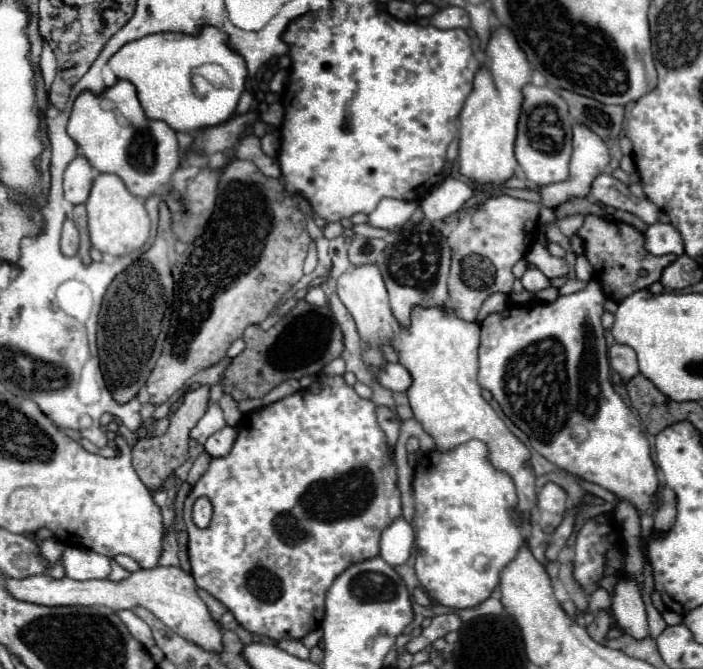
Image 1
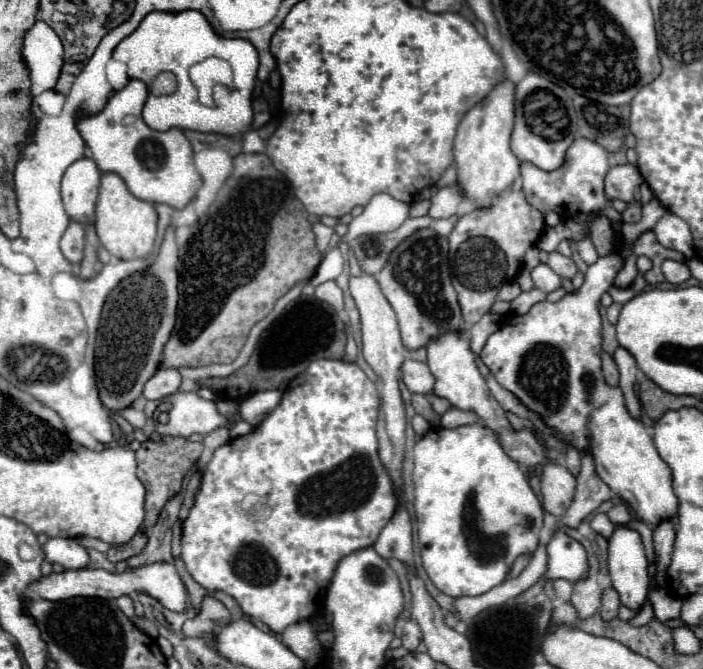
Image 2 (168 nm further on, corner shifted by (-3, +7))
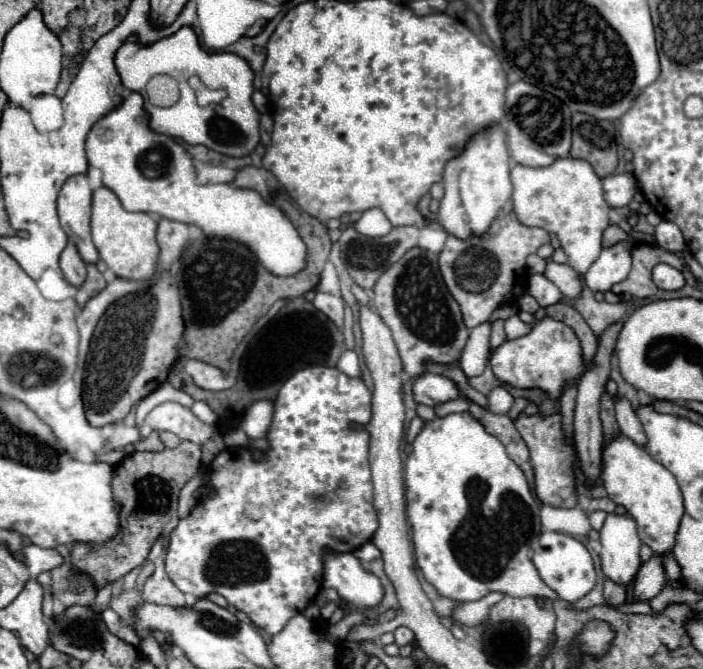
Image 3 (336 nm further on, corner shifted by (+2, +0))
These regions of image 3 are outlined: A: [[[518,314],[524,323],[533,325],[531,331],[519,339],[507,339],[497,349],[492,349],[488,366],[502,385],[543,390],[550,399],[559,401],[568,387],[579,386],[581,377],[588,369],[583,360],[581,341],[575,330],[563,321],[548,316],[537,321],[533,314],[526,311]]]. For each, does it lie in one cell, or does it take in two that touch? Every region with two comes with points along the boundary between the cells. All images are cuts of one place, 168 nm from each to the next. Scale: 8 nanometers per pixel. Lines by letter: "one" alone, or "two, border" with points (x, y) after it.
A: one

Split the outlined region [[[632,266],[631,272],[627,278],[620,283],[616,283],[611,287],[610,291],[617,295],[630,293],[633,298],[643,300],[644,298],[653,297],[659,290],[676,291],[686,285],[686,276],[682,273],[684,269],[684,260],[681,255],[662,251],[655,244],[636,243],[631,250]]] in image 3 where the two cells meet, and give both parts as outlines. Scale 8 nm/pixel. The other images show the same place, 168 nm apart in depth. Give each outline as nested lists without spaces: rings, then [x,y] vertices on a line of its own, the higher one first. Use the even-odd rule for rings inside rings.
[[[636,243],[631,250],[632,266],[627,278],[611,287],[610,291],[617,295],[630,293],[633,298],[643,300],[658,293],[657,285],[652,279],[653,269],[660,263],[665,263],[678,270],[684,269],[681,255],[662,251],[655,244]]]
[[[660,263],[653,269],[652,279],[658,290],[676,291],[686,285],[686,276],[682,270],[670,267],[665,263]]]

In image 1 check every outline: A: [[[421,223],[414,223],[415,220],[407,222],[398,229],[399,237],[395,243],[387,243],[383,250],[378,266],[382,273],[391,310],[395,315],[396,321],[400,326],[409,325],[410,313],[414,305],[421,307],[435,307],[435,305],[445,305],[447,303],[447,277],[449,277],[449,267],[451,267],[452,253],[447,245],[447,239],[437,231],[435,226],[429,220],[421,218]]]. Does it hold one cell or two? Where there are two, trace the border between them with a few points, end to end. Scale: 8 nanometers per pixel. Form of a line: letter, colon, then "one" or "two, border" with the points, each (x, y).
A: one

